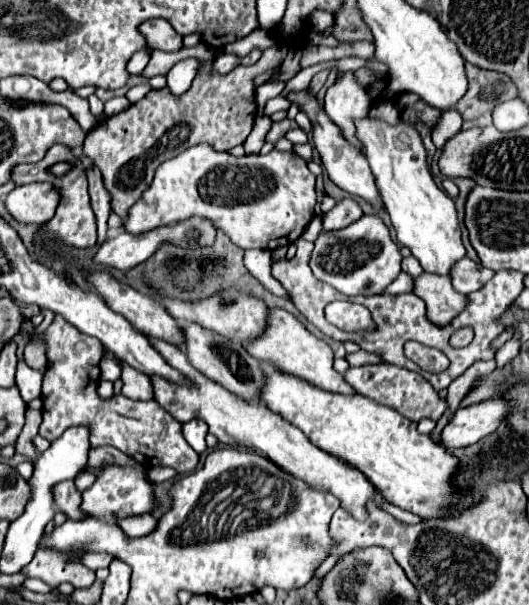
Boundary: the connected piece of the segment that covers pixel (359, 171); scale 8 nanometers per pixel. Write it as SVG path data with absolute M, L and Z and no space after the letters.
M303 90L303 92L297 92L297 94L289 94L289 100L297 102L301 110L307 112L311 124L313 124L313 142L315 142L315 148L319 150L321 154L321 160L323 160L323 168L327 170L329 178L333 184L337 184L341 190L353 194L353 196L361 196L363 200L367 200L373 208L377 210L385 210L385 204L381 200L381 192L377 188L377 182L375 182L375 176L365 160L365 156L361 152L357 152L351 144L347 144L347 140L341 136L339 128L325 116L323 108L317 104L315 96L309 92L309 90Z

